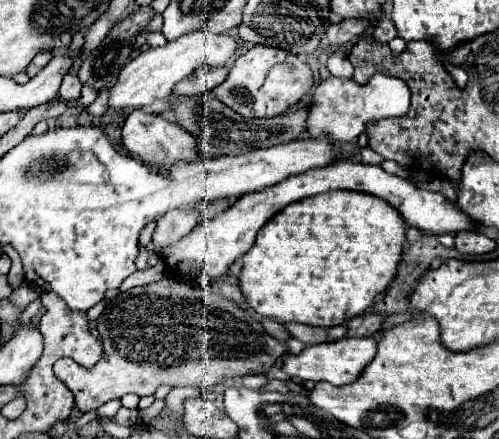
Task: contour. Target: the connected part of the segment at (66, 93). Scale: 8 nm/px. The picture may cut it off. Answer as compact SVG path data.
M68 73L60 85L60 99L62 101L76 101L80 97L80 89L82 89L82 83L78 81L78 77Z

